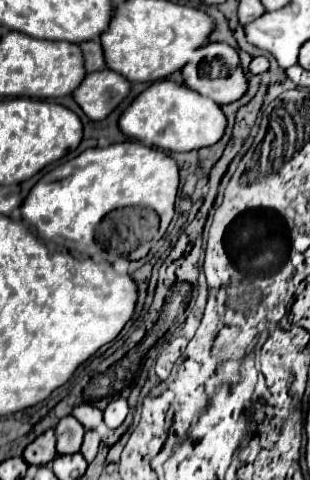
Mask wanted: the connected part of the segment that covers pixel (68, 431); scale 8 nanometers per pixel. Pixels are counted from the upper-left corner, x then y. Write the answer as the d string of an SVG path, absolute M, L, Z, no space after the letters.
M67 415L63 417L57 427L55 427L55 433L57 433L57 453L59 455L67 455L67 453L77 453L81 449L81 443L83 443L83 425Z

